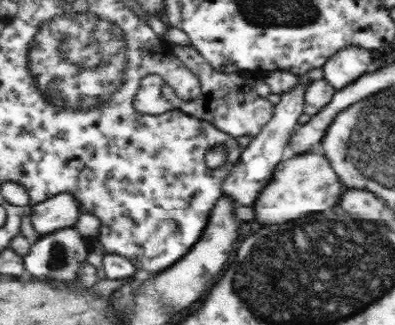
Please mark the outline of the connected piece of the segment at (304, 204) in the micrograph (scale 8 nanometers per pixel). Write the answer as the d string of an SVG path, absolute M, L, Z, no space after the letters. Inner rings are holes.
M324 153L297 154L294 158L277 165L273 178L269 180L269 184L263 188L252 206L255 210L253 220L261 226L283 224L287 220L303 218L309 212L339 208L339 200L342 199L343 192L345 188L339 182L337 172L333 170Z

